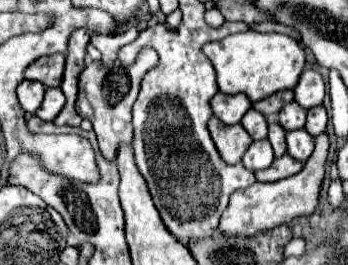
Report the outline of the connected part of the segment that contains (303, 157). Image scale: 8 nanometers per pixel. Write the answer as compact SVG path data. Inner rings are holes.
M302 128L296 132L286 132L288 154L300 162L306 162L314 150L314 138Z

